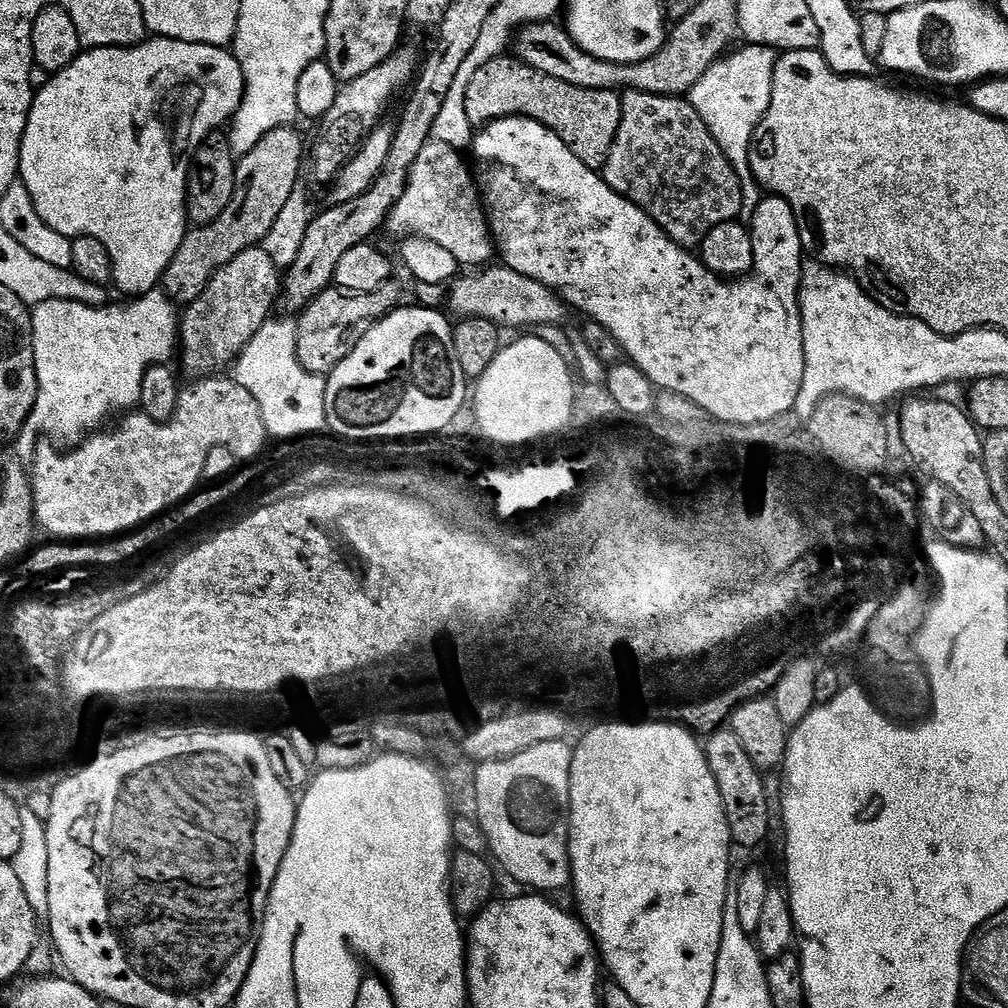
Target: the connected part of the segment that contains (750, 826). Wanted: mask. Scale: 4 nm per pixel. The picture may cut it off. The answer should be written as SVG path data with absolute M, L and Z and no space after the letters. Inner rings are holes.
M721 726L707 737L704 753L710 762L710 770L718 782L722 802L726 806L726 822L730 826L733 845L756 848L768 836L772 828L772 808L768 805L768 788L764 785L761 769L742 746L738 734L731 727Z

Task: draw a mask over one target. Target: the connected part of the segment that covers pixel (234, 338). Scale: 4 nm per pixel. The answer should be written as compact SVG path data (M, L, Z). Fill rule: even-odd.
M257 246L242 250L238 258L226 262L226 266L218 269L214 278L210 278L206 290L202 290L199 298L183 309L178 324L178 354L180 350L180 360L192 378L212 378L223 373L220 371L227 364L227 368L235 365L244 347L273 315L272 307L278 304L282 296L282 272L281 269L276 269L276 264L266 249L267 247Z

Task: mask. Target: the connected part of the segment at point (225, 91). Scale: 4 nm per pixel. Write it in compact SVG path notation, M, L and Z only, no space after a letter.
M148 38L139 44L131 45L127 48L89 48L81 51L80 56L74 62L70 62L70 66L66 66L61 72L49 75L44 85L39 85L38 91L32 97L32 109L28 115L26 122L26 130L22 138L22 146L20 147L20 171L18 180L25 184L26 190L29 191L30 198L33 200L34 209L37 211L39 218L46 222L51 229L56 230L59 234L75 238L77 236L89 236L90 238L98 238L98 242L102 242L102 246L106 246L106 250L110 254L110 262L112 263L111 283L116 283L116 288L120 292L125 292L125 297L139 298L148 292L155 292L161 287L164 279L164 271L166 266L170 266L170 262L174 258L174 254L178 252L182 246L185 236L190 231L190 221L188 219L188 173L192 171L192 157L196 155L197 150L203 144L207 136L211 136L213 132L223 129L225 125L235 116L240 103L244 101L244 74L242 66L238 62L235 51L229 50L224 46L214 44L191 44L185 40L166 40L163 38Z

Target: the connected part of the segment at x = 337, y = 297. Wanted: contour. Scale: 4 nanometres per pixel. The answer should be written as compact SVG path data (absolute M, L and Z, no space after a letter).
M399 279L386 281L373 292L345 292L338 287L327 288L318 294L299 313L297 319L297 358L308 372L324 376L332 372L362 342L362 338L383 316L401 307L404 292L400 289Z

